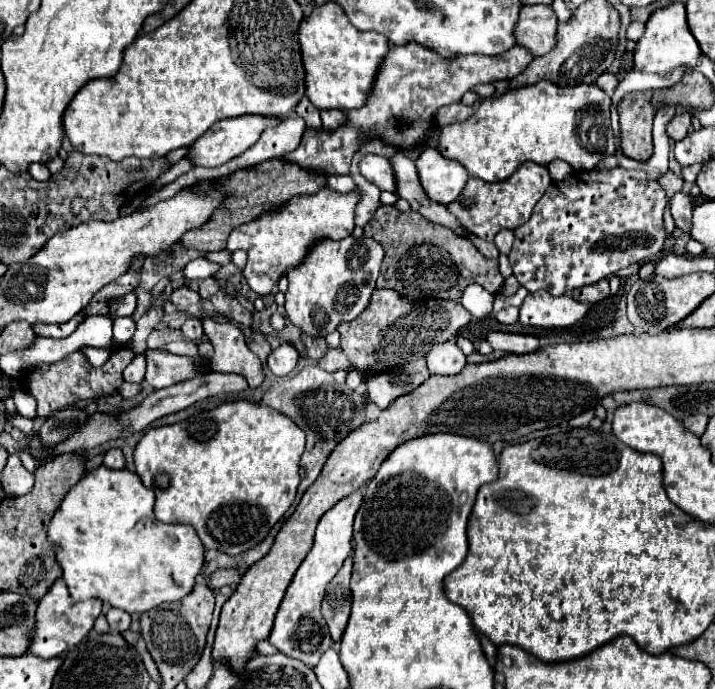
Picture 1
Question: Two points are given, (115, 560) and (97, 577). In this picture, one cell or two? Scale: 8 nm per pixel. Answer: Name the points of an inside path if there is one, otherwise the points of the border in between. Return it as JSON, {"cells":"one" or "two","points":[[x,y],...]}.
{"cells":"one","points":[[105,590],[99,582]]}

